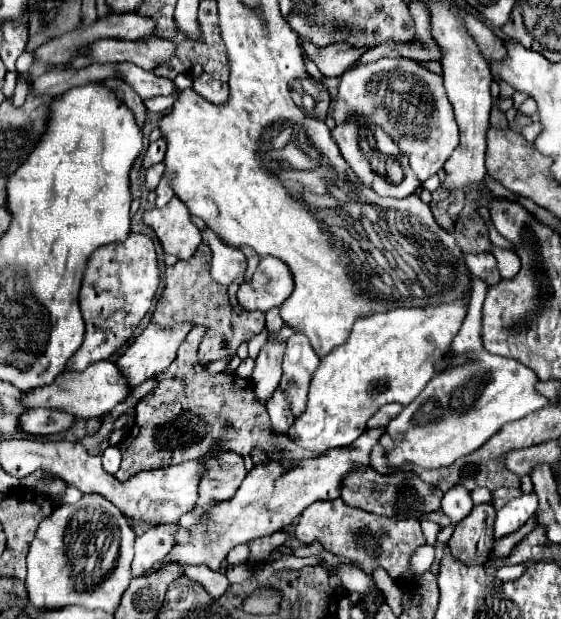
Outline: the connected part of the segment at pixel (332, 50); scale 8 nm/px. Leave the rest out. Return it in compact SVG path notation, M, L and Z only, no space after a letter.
M310 39L302 41L304 55L316 63L322 75L326 77L340 77L366 49L354 49L346 43L332 43L326 47L312 45Z

